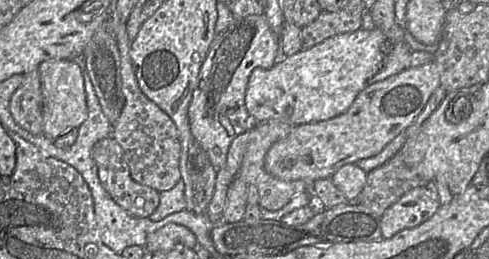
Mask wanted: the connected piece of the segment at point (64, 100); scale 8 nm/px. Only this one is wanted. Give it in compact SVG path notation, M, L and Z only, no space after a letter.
M51 59L38 66L43 96L43 135L55 140L63 132L79 126L87 119L88 109L84 77L80 66L70 59Z

